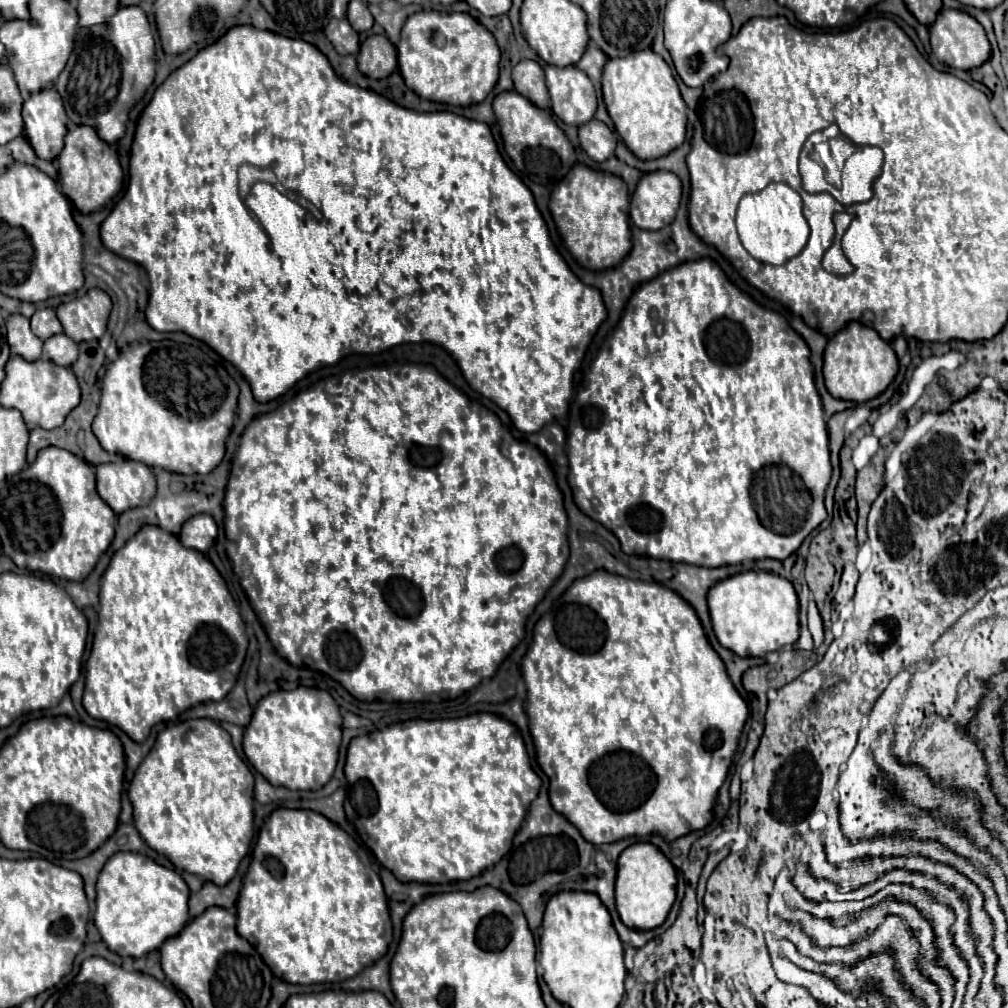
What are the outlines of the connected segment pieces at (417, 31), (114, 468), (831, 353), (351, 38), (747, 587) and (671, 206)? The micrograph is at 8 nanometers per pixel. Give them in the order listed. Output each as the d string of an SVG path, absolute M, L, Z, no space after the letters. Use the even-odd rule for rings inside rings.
M419 11L405 21L397 45L405 85L423 99L459 107L481 103L489 95L499 77L499 57L495 37L467 13Z
M125 459L121 463L103 463L103 465L97 465L97 493L99 497L119 515L127 509L133 509L133 507L143 507L147 505L153 495L155 495L155 475L153 471L143 465L143 463L137 463L137 461L131 461L131 459Z
M857 321L841 329L825 347L825 357L823 357L825 387L835 399L855 401L855 403L869 401L881 395L889 387L897 371L899 363L891 345L883 341L875 329L865 327Z
M333 19L325 27L327 39L339 55L355 55L359 51L359 35L351 29L347 19Z
M745 571L713 585L707 593L719 643L739 657L765 657L799 639L799 605L793 585L775 573Z
M647 173L631 197L631 221L639 229L663 229L673 223L681 201L681 181L675 173Z

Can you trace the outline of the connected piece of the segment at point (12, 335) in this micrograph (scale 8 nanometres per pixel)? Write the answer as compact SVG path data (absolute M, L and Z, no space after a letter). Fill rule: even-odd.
M11 315L7 319L7 343L11 347L11 355L19 355L27 361L37 361L41 357L43 341L33 335L29 319L23 315Z

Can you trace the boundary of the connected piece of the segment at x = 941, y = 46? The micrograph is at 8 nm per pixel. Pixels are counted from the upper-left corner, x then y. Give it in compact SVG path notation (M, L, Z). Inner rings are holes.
M943 9L929 31L931 31L931 51L935 53L935 57L941 63L945 63L949 67L969 71L969 69L983 65L991 57L991 47L989 47L989 39L985 35L985 29L981 27L981 23L977 19L969 17L963 11Z

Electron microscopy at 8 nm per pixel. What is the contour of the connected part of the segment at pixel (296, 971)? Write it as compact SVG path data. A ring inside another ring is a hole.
M277 809L253 849L253 863L237 901L237 933L261 953L279 979L311 985L351 979L381 959L393 941L393 923L379 875L371 869L367 853L345 831L313 811Z

